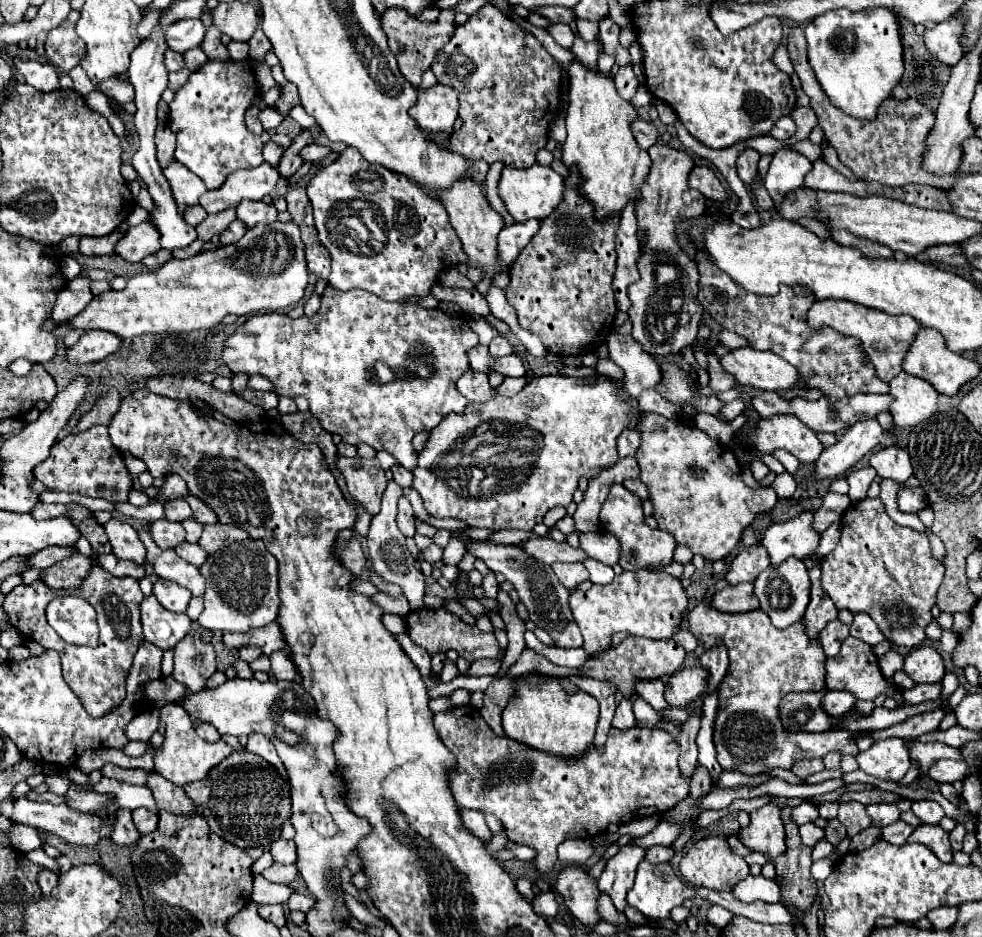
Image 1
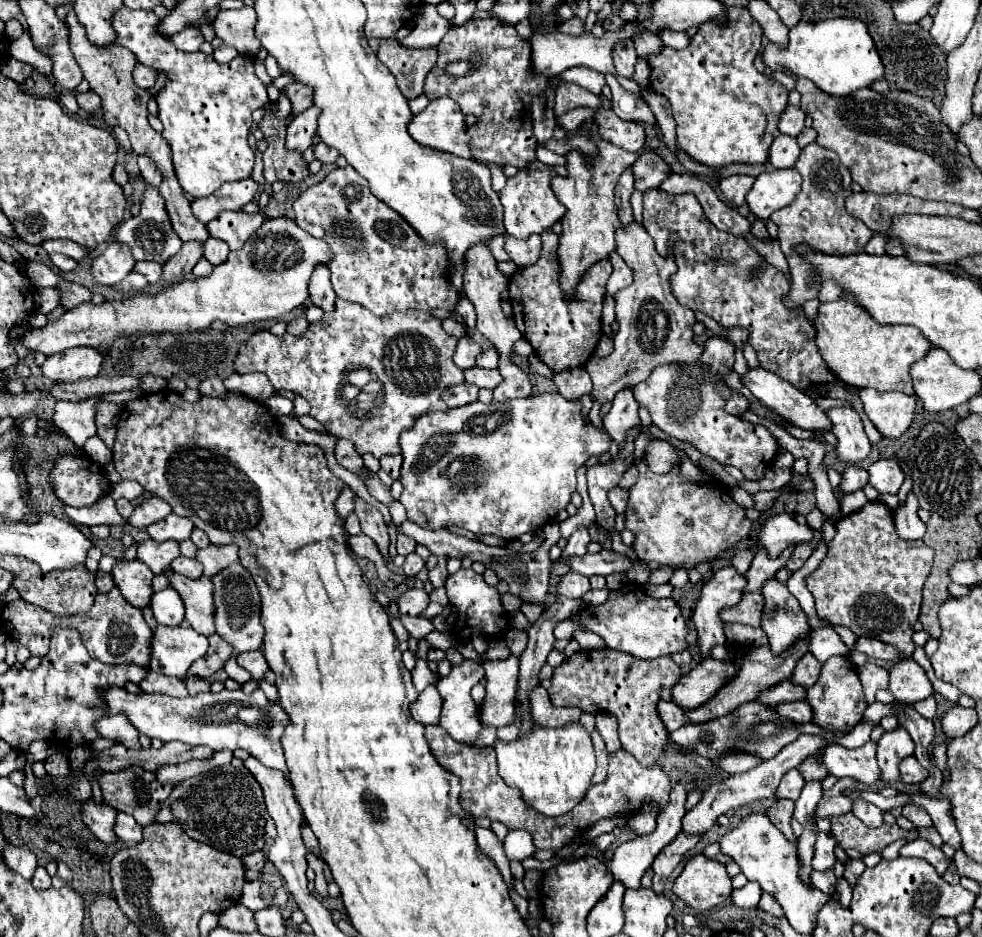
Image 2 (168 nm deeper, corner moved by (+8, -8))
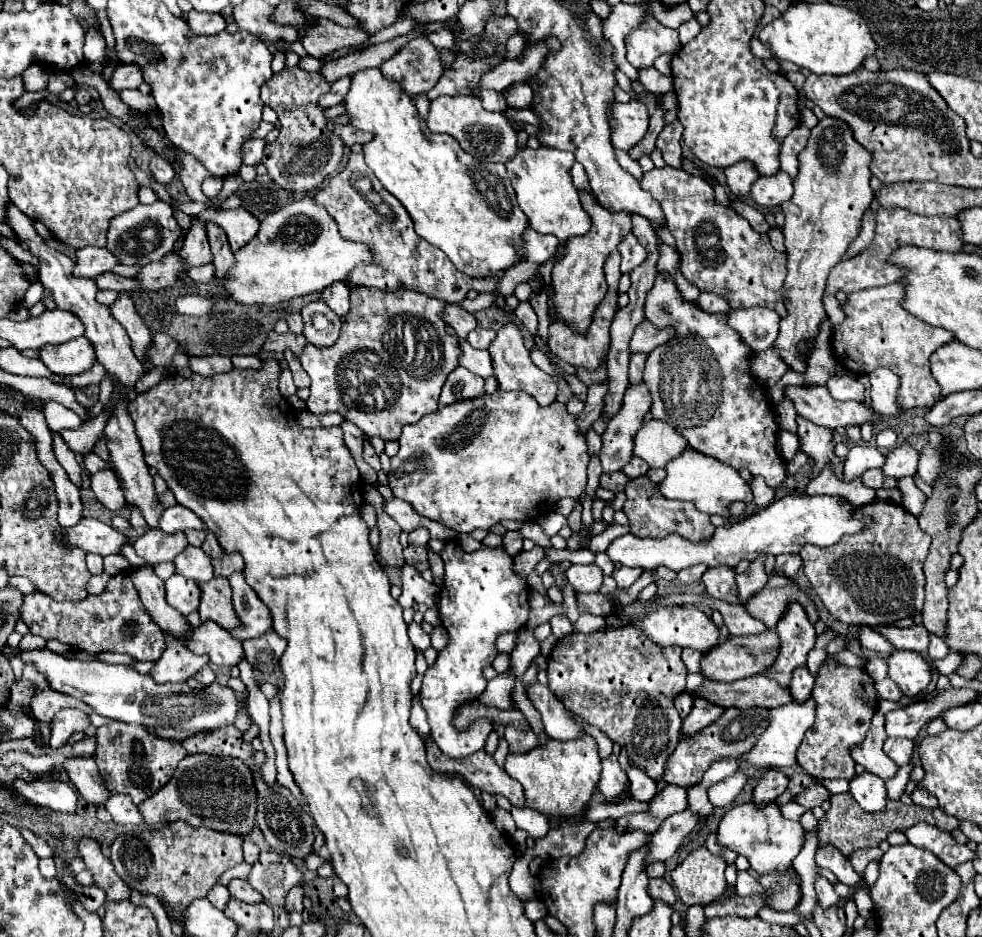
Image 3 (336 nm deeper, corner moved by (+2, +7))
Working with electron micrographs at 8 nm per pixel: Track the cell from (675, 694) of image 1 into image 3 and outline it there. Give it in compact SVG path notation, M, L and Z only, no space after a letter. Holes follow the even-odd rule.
M766 630L756 636L740 636L740 638L728 636L724 642L720 642L718 646L714 646L702 656L700 672L706 680L718 680L718 682L742 680L770 668L778 656L778 650L780 650L780 640L772 630Z

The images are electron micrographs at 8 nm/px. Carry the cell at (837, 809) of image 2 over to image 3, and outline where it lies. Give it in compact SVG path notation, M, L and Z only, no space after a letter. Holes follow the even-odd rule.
M812 782L802 794L798 794L794 798L794 802L802 804L808 810L812 810L816 806L822 806L822 802L826 802L826 800L830 800L830 792L820 782Z

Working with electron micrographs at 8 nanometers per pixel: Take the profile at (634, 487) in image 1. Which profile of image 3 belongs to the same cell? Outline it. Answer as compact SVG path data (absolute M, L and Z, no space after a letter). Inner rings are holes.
M614 472L614 474L602 474L600 476L600 486L618 494L618 492L624 492L628 484L628 476L624 472Z

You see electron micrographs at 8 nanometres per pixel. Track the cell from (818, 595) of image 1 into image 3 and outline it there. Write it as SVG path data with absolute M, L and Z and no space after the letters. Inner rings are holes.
M694 696L692 712L686 716L686 720L682 724L682 736L696 734L704 726L718 720L722 716L722 712L724 712L724 708L718 708L718 704L706 704L706 700L698 700L698 696Z

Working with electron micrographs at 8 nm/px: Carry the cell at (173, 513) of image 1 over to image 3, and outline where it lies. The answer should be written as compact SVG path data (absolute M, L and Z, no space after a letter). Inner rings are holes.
M176 504L176 506L166 508L162 512L162 520L160 520L158 528L172 534L172 532L178 532L178 530L184 532L188 528L202 530L204 524L202 524L202 520L198 520L198 516L194 516L194 512L190 512L188 508L182 508L180 504Z

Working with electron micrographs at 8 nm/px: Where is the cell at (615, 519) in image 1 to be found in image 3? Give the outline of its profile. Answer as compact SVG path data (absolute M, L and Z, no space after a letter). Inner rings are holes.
M642 382L626 390L622 408L608 422L608 428L602 434L602 450L598 458L604 472L618 472L632 460L634 436L640 430L644 416L650 412L650 404L652 396Z

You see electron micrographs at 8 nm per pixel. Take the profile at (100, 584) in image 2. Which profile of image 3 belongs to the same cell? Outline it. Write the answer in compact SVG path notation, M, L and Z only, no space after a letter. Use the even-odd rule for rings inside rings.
M102 572L102 574L94 574L90 580L88 580L88 592L90 594L100 594L104 588L106 588L106 582L108 582L108 578L110 578L110 574L106 574L106 572Z

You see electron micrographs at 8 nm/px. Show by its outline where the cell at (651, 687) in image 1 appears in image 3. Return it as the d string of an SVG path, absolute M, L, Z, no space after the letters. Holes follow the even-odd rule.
M686 692L678 694L678 696L674 698L674 706L678 708L678 714L680 714L682 718L686 718L688 712L690 712L690 708L692 708L692 696L686 694Z

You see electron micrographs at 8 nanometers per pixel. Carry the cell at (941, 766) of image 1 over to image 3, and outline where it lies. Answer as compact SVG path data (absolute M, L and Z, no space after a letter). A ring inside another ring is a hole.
M888 738L884 742L884 752L898 764L898 766L906 766L912 762L912 754L914 754L914 740L906 740L906 738Z

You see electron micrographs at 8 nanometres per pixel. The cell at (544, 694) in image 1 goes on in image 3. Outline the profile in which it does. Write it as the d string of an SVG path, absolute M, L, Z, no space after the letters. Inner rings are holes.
M586 734L582 740L554 740L548 738L546 744L532 748L530 752L522 752L522 756L514 756L512 752L506 756L504 770L524 786L526 806L534 808L542 814L556 816L582 816L586 802L590 800L602 770L602 760L598 754L596 740Z

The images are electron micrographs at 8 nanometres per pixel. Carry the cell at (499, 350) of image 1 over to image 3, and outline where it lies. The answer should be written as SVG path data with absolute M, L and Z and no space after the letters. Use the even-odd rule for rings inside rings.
M476 328L476 330L472 330L472 332L468 334L468 342L470 342L474 348L488 348L488 346L492 344L494 336L496 336L496 332L492 332L492 330Z

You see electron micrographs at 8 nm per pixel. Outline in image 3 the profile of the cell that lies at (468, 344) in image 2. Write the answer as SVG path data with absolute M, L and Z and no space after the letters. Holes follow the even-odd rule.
M448 304L442 318L448 318L460 340L466 340L466 336L478 326L476 318L470 312L464 312L458 304Z

